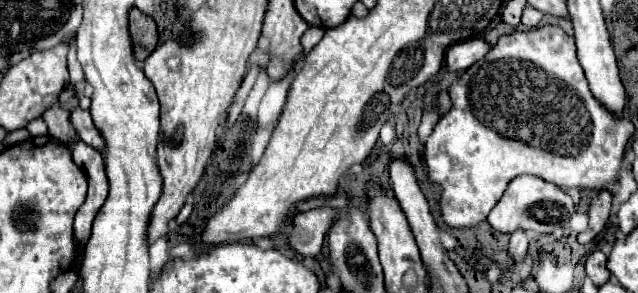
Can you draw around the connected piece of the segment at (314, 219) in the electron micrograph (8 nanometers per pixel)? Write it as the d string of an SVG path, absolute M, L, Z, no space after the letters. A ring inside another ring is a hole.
M318 208L304 214L296 214L292 218L292 232L288 236L288 246L296 250L300 256L316 258L322 252L324 234L328 232L338 210L334 208Z

